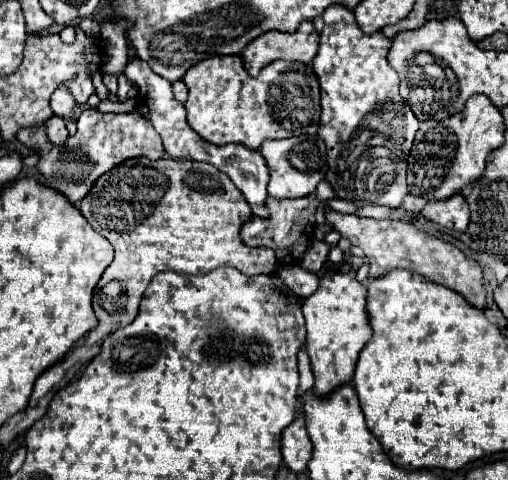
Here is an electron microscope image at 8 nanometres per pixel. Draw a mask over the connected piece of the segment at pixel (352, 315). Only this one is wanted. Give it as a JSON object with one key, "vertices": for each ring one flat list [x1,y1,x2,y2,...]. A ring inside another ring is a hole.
{"vertices":[[327,269,319,277,317,291,303,301,303,315,307,323,307,353,315,373,317,395,331,393,331,389,351,381,359,351,373,333,367,313,367,287,361,285,355,275,355,271,339,273]]}

